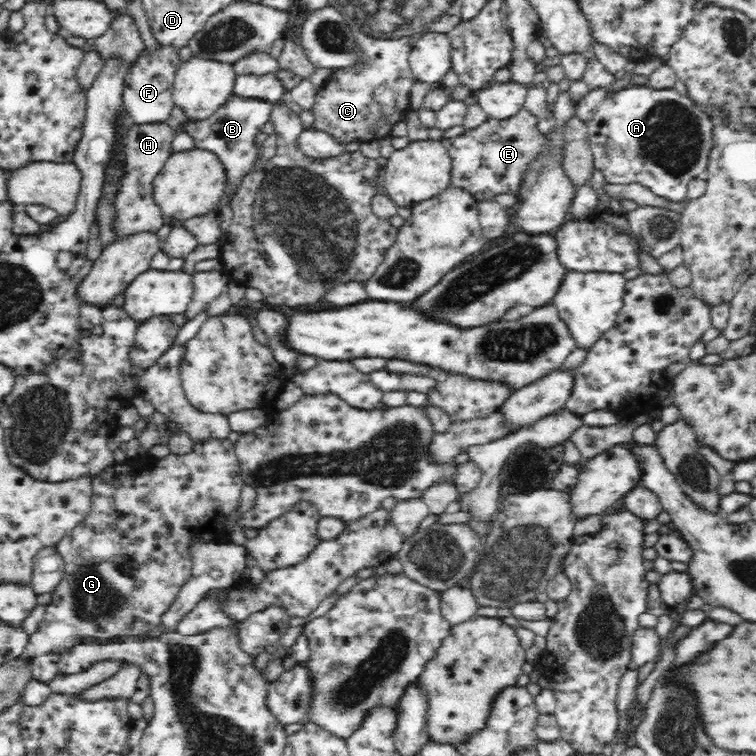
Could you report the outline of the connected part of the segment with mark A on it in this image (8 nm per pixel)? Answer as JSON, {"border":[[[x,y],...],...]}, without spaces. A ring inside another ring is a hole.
{"border":[[[629,85],[611,93],[598,107],[596,114],[588,120],[588,128],[593,166],[603,172],[606,182],[639,182],[672,204],[687,200],[686,184],[690,178],[704,175],[708,166],[708,154],[713,146],[713,138],[710,136],[712,119],[704,109],[696,105],[690,97],[682,96],[674,89],[655,90],[647,85]]]}

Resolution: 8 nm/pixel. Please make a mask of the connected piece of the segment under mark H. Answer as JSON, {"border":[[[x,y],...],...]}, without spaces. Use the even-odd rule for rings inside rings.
{"border":[[[166,121],[130,124],[126,139],[125,175],[120,192],[115,198],[117,210],[117,225],[115,227],[119,231],[119,236],[143,229],[158,231],[163,226],[163,215],[152,196],[152,178],[162,168],[168,157],[174,153],[171,143],[177,133],[176,129],[170,127]]]}

